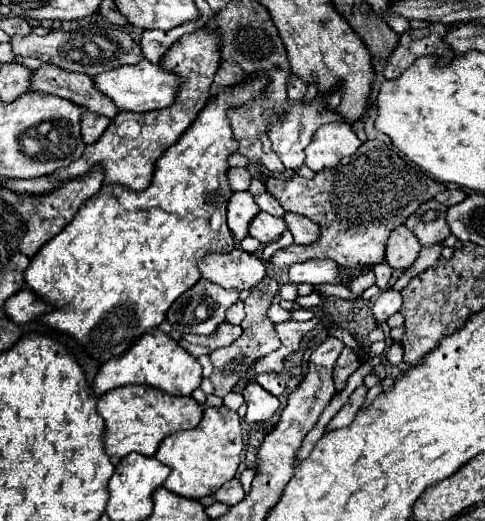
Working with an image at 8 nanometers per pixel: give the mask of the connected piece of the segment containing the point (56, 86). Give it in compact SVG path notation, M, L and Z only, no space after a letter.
M43 65L41 69L37 69L31 77L29 89L65 97L75 105L81 105L93 113L101 113L109 119L119 113L119 109L115 109L115 103L111 103L109 97L103 97L95 89L95 81L91 77L83 73L65 71L57 65Z

